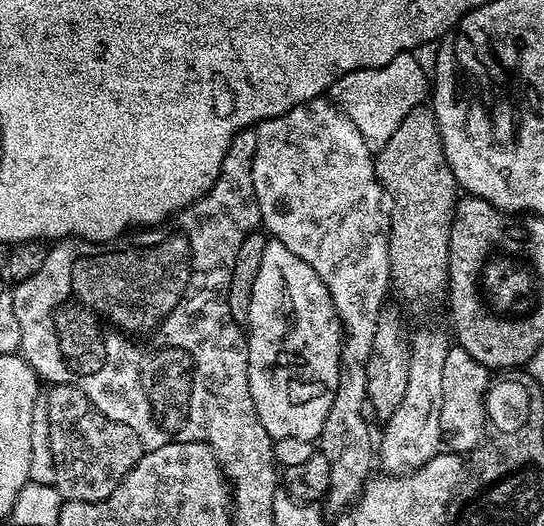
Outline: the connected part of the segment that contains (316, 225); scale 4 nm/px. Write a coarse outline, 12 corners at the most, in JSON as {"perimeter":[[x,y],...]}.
{"perimeter":[[329,98],[257,124],[270,239],[312,265],[342,325],[320,436],[325,506],[357,500],[390,285],[375,156]]}

